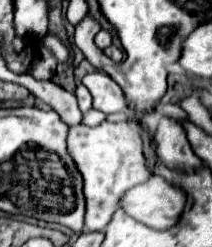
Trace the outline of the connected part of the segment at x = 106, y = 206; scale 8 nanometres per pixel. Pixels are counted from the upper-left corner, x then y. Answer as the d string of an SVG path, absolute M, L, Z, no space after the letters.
M102 121L98 127L70 125L66 143L68 143L66 151L70 151L70 157L76 163L76 169L84 181L82 187L82 191L86 193L84 231L102 231L108 225L112 213L116 211L116 203L126 193L126 189L144 181L140 139L126 121L122 123Z

